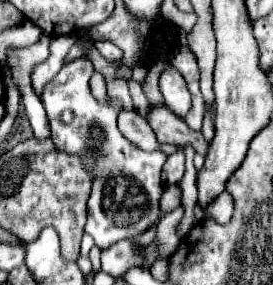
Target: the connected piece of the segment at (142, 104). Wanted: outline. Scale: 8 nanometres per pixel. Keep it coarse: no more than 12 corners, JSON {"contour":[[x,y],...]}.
{"contour":[[128,79],[134,111],[146,117],[150,103],[142,85]]}

